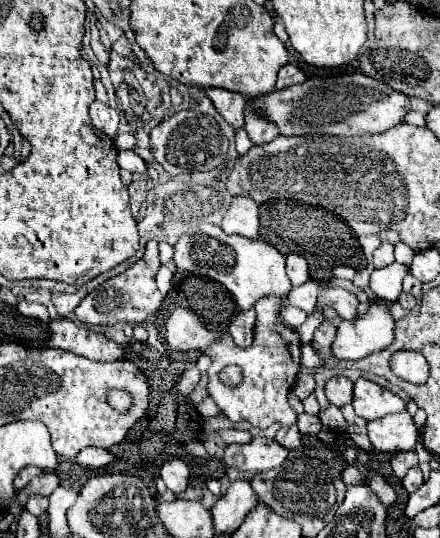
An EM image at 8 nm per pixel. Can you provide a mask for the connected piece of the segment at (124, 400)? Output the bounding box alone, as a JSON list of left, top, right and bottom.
[110,391,132,411]

